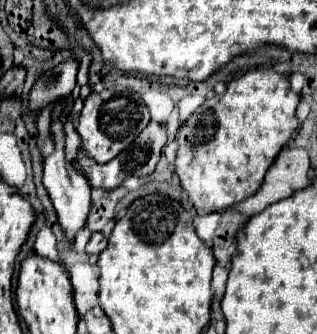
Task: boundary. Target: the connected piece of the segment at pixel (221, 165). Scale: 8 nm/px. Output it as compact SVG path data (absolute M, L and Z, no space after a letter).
M272 67L268 69L252 69L250 73L242 75L238 81L230 81L224 95L216 95L200 109L196 109L188 123L184 125L178 137L178 151L176 151L176 169L174 173L180 179L182 189L188 193L198 215L208 215L216 211L224 211L250 195L254 195L272 165L274 157L282 147L288 143L292 131L300 125L296 119L296 107L300 103L300 95L290 89L288 77L276 73Z

